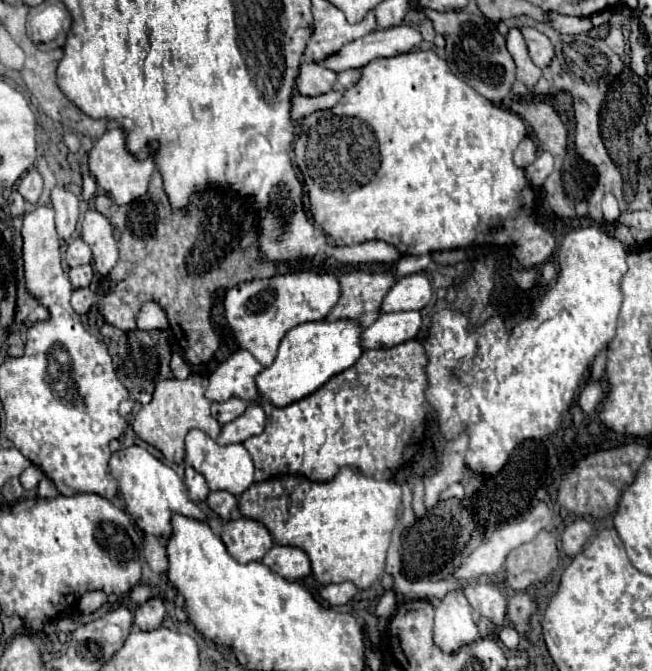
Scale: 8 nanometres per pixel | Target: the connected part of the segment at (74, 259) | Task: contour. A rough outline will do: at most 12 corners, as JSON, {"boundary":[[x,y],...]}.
{"boundary":[[83,238],[69,242],[69,266],[91,264],[91,248]]}

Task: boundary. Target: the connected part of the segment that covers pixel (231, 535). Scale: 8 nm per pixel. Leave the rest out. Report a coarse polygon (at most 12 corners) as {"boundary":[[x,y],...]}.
{"boundary":[[249,518],[227,522],[221,540],[243,564],[261,560],[273,536]]}

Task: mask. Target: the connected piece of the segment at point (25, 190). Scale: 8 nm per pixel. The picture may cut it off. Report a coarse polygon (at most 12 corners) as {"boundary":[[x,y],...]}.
{"boundary":[[35,168],[23,174],[17,190],[29,204],[37,204],[43,178]]}

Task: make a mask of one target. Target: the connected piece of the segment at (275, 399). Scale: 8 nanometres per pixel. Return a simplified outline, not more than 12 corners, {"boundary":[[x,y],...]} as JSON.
{"boundary":[[305,322],[255,378],[261,400],[313,394],[363,354],[361,324]]}

